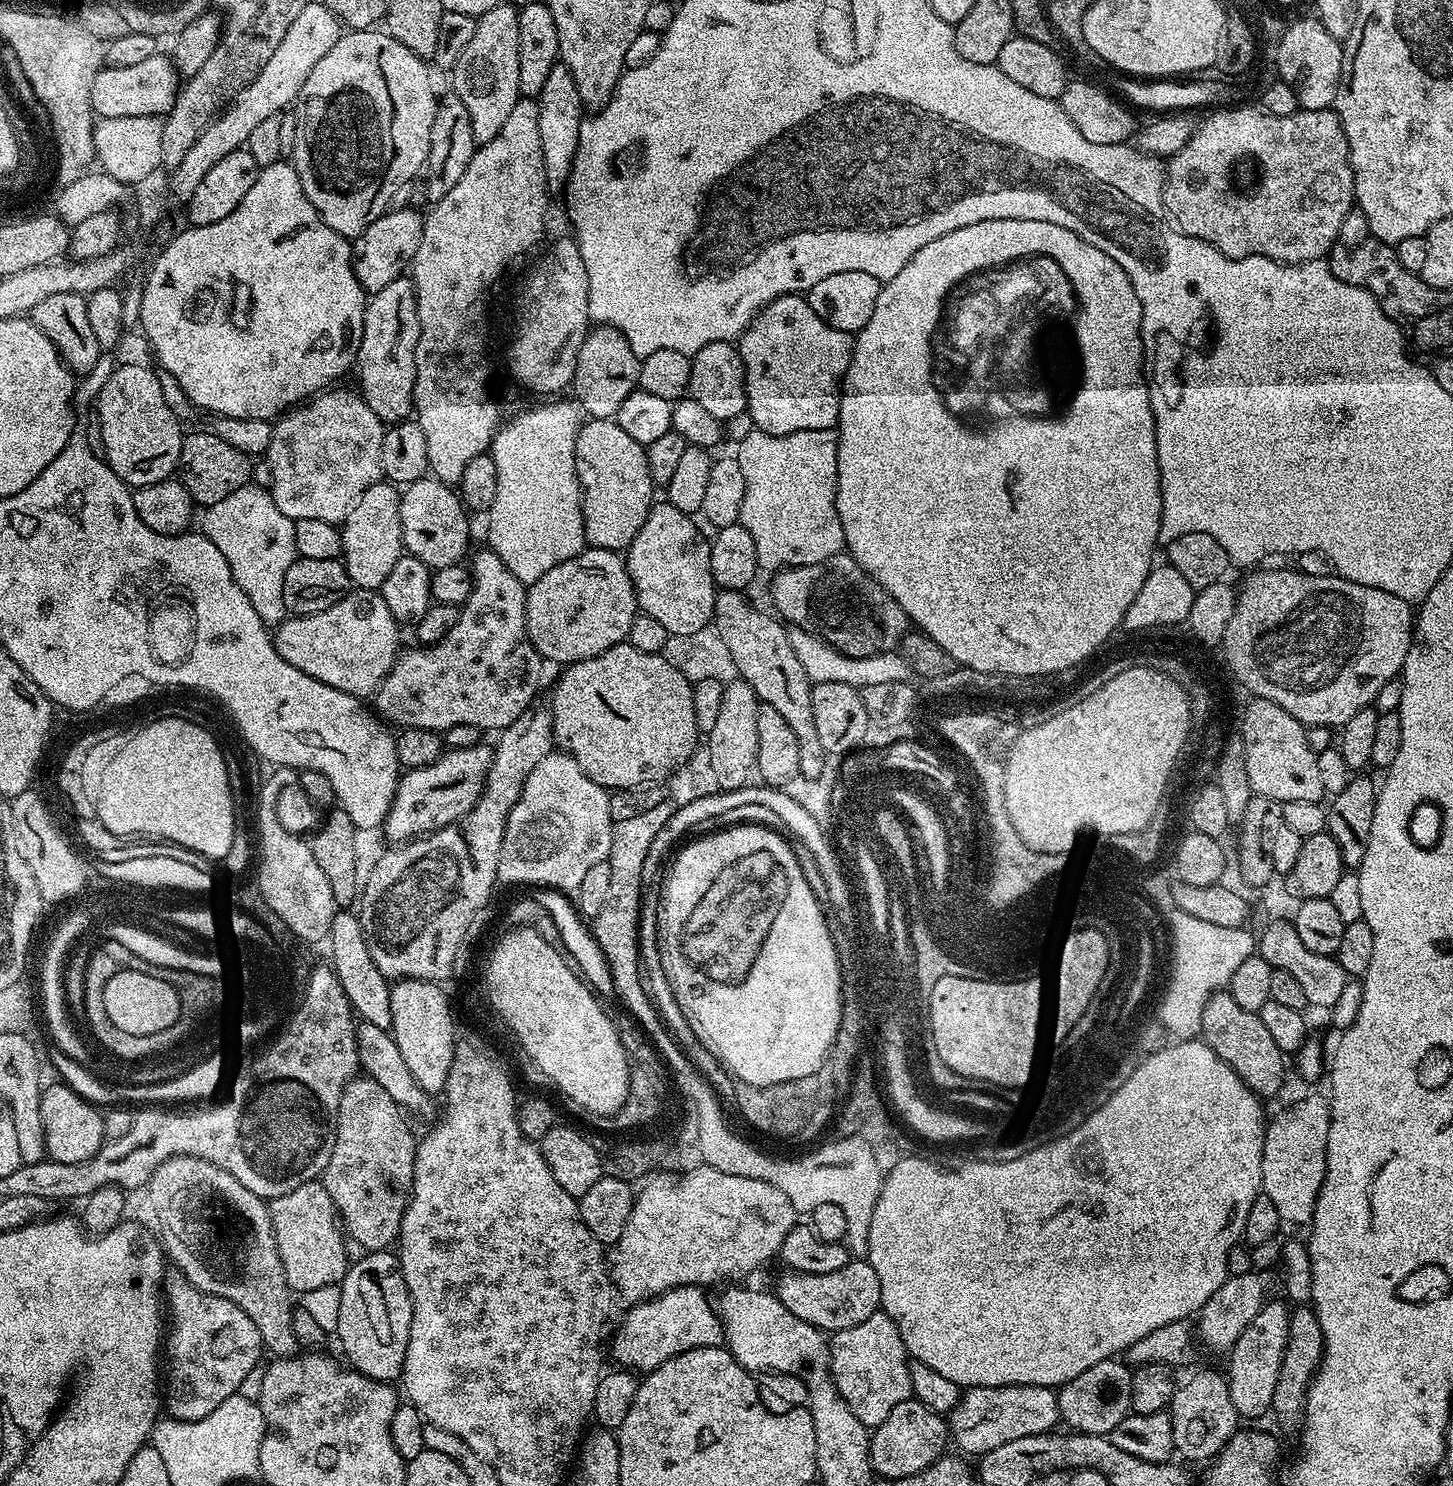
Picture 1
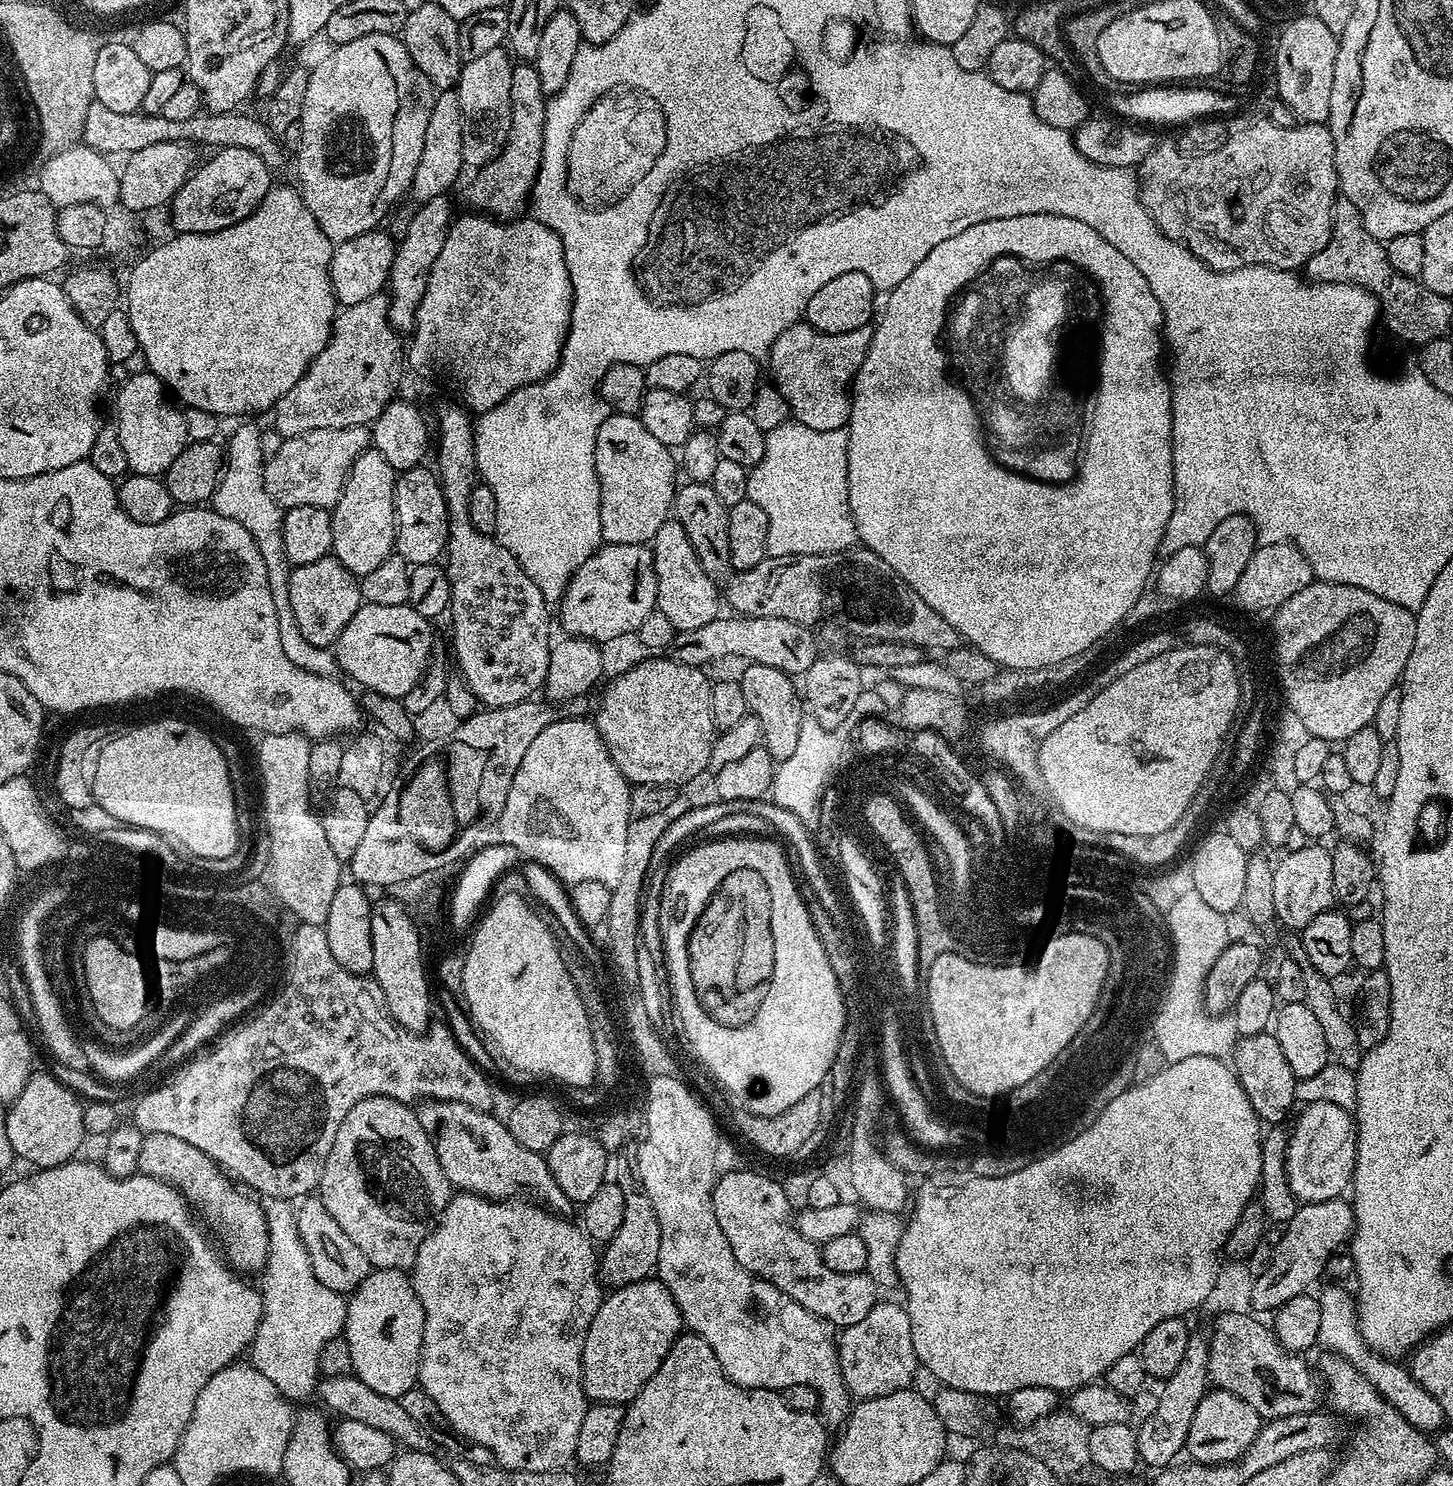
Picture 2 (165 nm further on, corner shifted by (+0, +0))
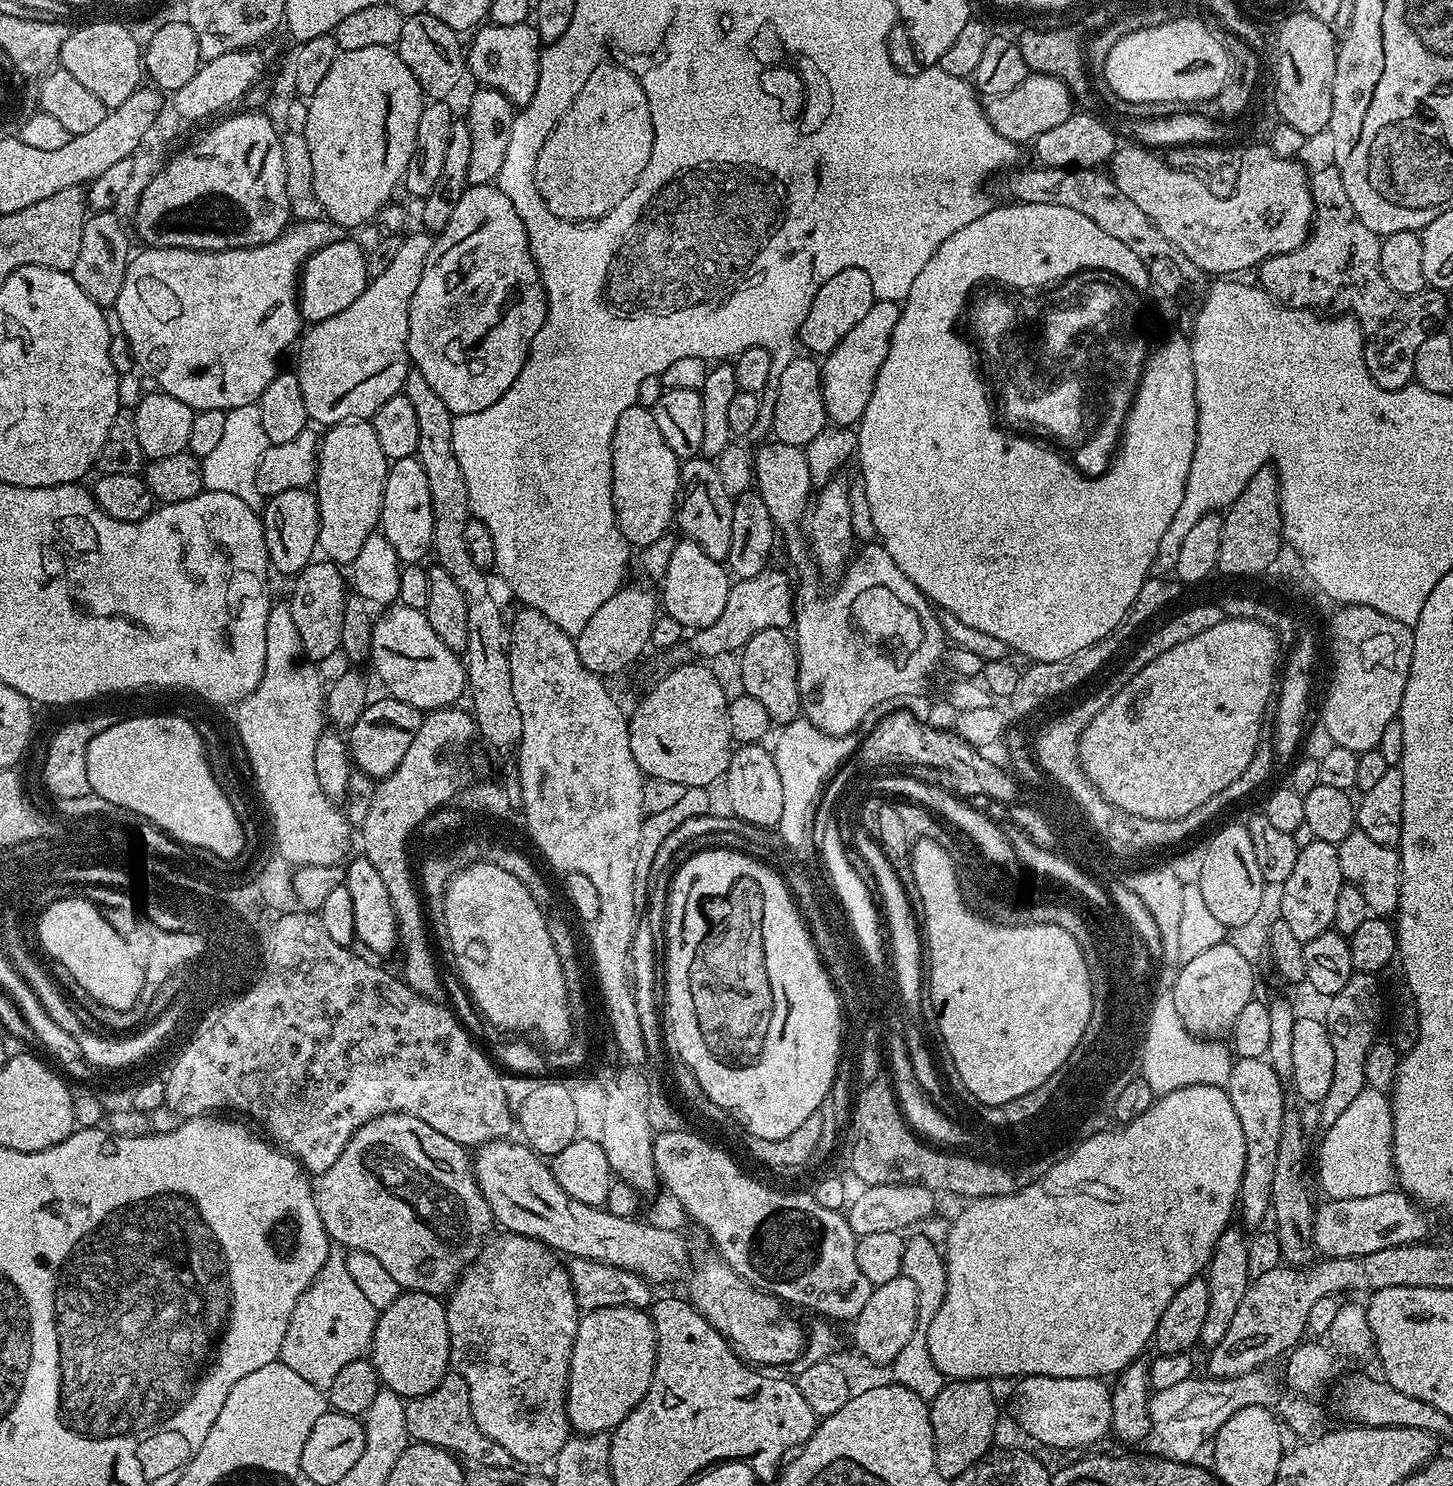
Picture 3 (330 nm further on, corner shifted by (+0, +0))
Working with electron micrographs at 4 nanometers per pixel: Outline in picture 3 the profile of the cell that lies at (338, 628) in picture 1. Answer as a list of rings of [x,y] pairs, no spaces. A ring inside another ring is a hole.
[[[402,603],[391,605],[381,616],[375,617],[372,626],[372,655],[370,664],[376,667],[376,672],[380,675],[382,683],[388,687],[387,695],[394,700],[401,700],[410,706],[421,710],[431,710],[434,708],[447,708],[455,705],[459,696],[463,697],[466,692],[468,675],[464,672],[463,659],[434,634],[434,629],[430,627],[430,622],[426,618],[424,611],[419,612],[410,606]]]

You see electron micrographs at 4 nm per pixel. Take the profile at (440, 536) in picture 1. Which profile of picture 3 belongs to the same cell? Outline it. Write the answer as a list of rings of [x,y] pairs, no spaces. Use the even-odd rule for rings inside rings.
[[[407,456],[389,463],[378,528],[390,546],[394,546],[398,558],[404,564],[423,561],[423,556],[432,552],[434,506],[430,502],[430,482],[426,482],[426,470],[422,470],[416,456]]]

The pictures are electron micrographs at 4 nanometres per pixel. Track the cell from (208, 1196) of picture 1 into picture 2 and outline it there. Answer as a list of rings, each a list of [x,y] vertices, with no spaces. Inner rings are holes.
[[[147,1133],[142,1142],[142,1151],[138,1153],[138,1172],[141,1176],[149,1176],[166,1182],[172,1188],[179,1188],[197,1213],[200,1211],[206,1219],[212,1220],[224,1243],[223,1255],[237,1273],[263,1273],[268,1258],[268,1228],[261,1201],[245,1191],[215,1160],[202,1154],[198,1146],[190,1146],[190,1142],[173,1138],[170,1134]]]

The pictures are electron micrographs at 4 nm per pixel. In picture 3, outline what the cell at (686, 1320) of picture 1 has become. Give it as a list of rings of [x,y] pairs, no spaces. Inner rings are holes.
[[[610,1306],[584,1312],[574,1338],[568,1371],[566,1414],[571,1431],[611,1433],[642,1402],[656,1365],[656,1331],[643,1308]]]

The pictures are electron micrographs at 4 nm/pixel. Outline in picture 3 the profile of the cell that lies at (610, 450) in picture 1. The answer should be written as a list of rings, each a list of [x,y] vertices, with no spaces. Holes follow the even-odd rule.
[[[637,402],[622,410],[612,435],[612,501],[616,507],[616,521],[629,545],[644,549],[669,531],[680,495],[681,463],[674,450],[666,446],[666,438],[662,438],[662,433],[658,431],[658,422],[654,422],[651,408],[643,408]]]

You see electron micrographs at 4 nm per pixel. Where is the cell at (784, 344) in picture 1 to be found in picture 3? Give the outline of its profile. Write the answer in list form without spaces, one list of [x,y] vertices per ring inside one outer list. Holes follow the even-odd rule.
[[[876,299],[870,306],[870,314],[866,314],[866,318],[862,318],[862,322],[858,322],[858,326],[854,326],[854,330],[850,330],[850,334],[846,334],[846,338],[842,338],[842,342],[838,342],[838,346],[823,357],[820,377],[824,387],[824,405],[833,425],[859,425],[866,402],[870,402],[870,394],[874,394],[878,370],[882,370],[882,362],[886,362],[900,310],[901,305],[895,300]]]

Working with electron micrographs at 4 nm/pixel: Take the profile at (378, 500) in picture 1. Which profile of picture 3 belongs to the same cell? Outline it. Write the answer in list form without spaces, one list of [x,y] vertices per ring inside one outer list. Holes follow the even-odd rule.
[[[350,420],[347,424],[333,424],[327,429],[328,432],[318,444],[318,459],[316,462],[316,479],[314,481],[314,491],[316,493],[316,501],[318,502],[318,510],[320,511],[320,543],[319,551],[323,553],[327,559],[331,560],[337,566],[351,566],[354,558],[358,558],[358,550],[362,550],[362,546],[366,542],[366,538],[370,538],[370,534],[377,531],[380,522],[380,511],[382,510],[382,494],[384,493],[384,483],[386,482],[386,474],[388,473],[388,465],[390,463],[388,455],[382,450],[382,446],[378,446],[378,434],[372,428],[371,423],[363,420]]]

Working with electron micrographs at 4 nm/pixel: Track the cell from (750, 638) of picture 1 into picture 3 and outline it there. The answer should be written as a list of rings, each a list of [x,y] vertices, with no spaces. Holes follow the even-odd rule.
[[[693,458],[680,466],[680,495],[674,513],[674,524],[710,558],[727,561],[730,554],[730,534],[734,530],[734,498],[722,486],[715,463],[708,458]]]

